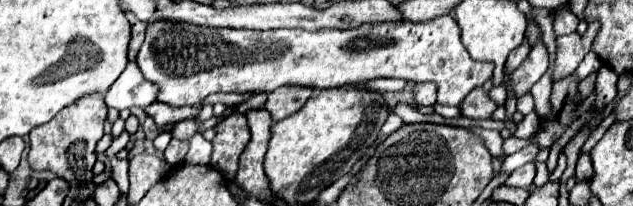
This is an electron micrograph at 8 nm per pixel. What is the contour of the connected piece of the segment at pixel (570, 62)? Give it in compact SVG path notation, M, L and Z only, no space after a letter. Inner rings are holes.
M591 22L585 34L569 34L557 38L557 54L555 54L555 66L551 70L551 80L565 78L575 72L583 56L591 50L591 42L599 30L597 22Z

